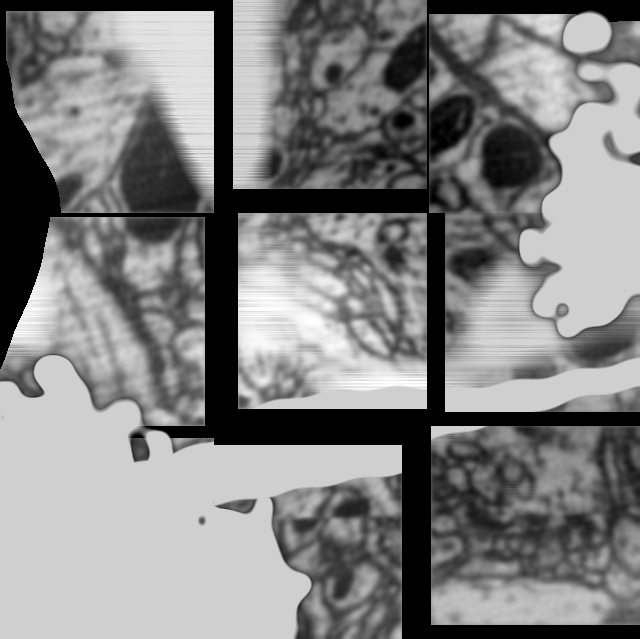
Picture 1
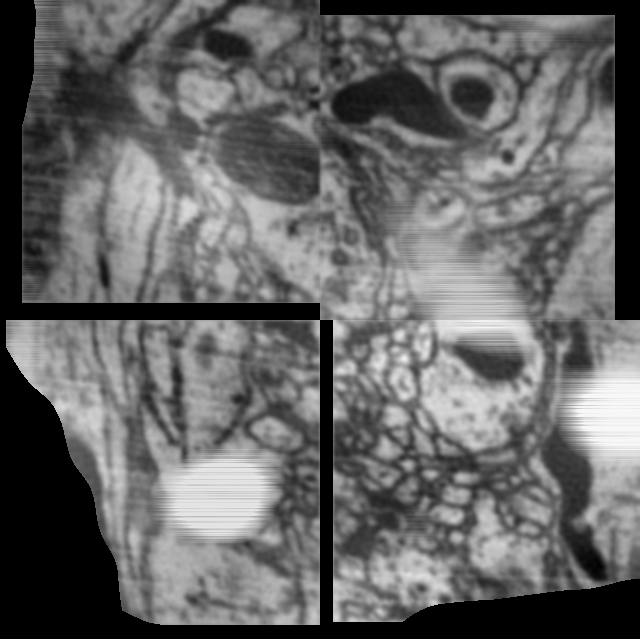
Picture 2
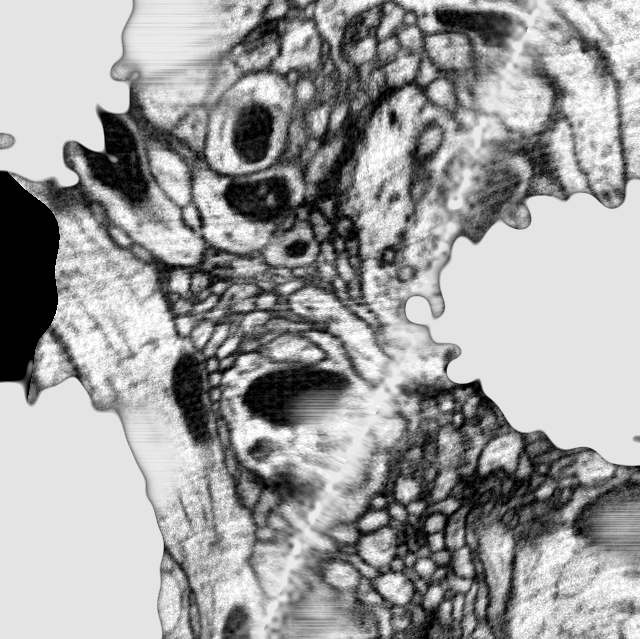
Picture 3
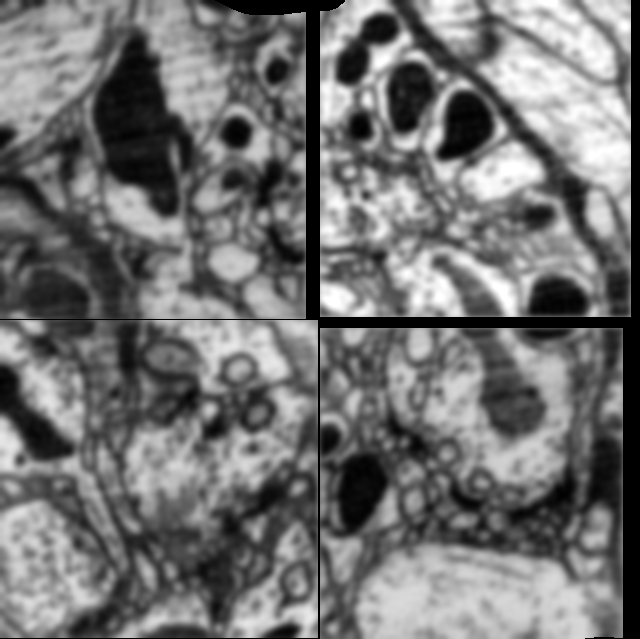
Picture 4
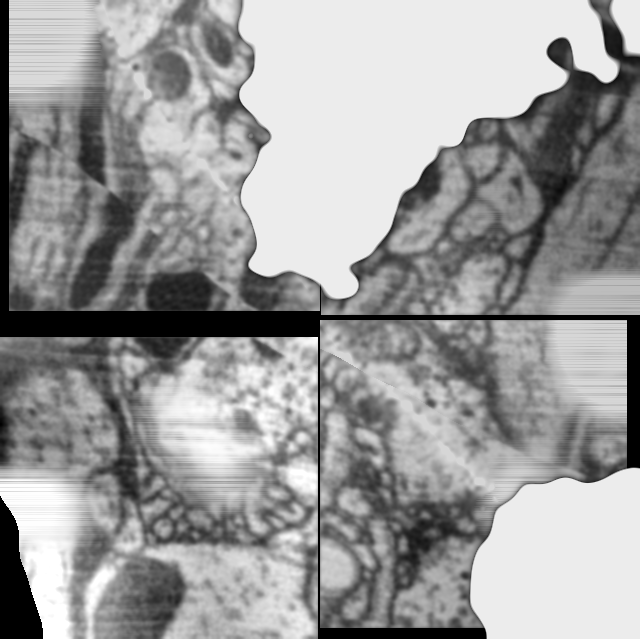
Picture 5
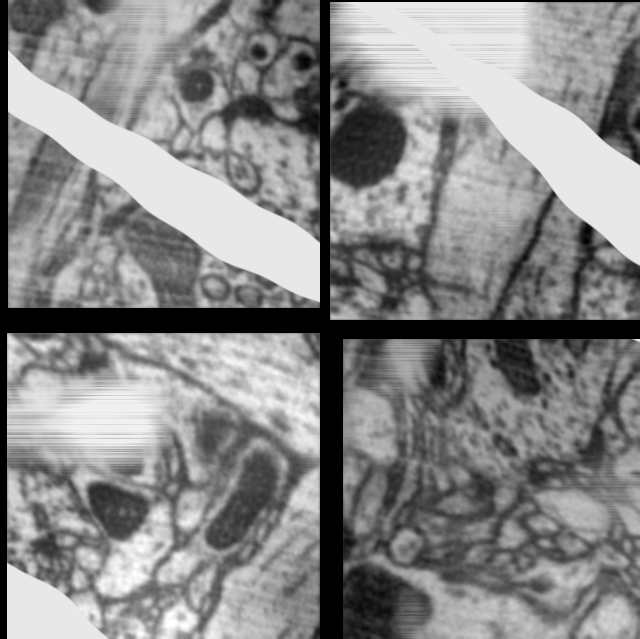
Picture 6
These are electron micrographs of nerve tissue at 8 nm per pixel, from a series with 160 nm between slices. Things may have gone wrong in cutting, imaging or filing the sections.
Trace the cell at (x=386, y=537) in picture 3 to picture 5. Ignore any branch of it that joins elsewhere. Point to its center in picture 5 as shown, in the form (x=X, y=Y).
(x=353, y=501)

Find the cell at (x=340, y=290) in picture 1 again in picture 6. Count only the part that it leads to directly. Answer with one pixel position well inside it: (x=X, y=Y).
(x=139, y=524)

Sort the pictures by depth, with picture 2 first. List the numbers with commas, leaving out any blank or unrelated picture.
2, 3, 6, 5, 1, 4

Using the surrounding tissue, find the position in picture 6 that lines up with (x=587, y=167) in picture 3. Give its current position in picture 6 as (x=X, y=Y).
(x=33, y=229)

